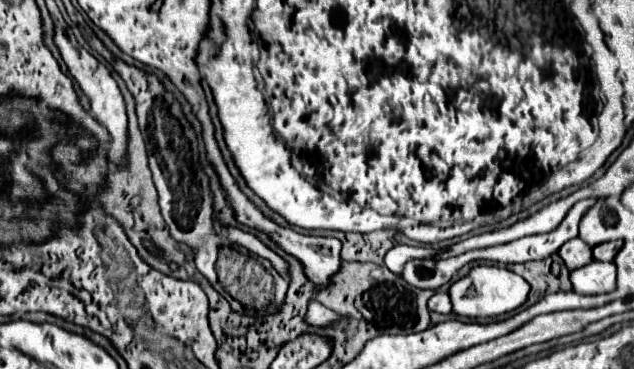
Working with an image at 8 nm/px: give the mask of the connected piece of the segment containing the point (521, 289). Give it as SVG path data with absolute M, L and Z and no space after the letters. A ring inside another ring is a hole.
M475 266L465 278L457 280L449 290L453 312L459 316L469 316L469 318L485 318L485 316L499 316L499 314L511 312L527 300L527 294L529 294L529 284L515 272L507 268L499 268L499 266ZM469 288L475 288L479 296L469 298L467 296Z

